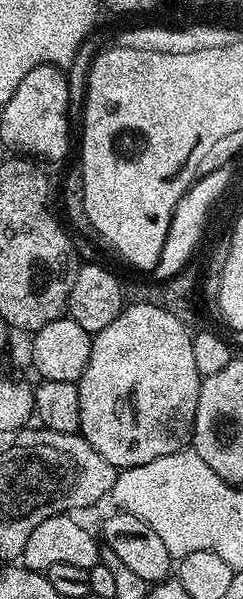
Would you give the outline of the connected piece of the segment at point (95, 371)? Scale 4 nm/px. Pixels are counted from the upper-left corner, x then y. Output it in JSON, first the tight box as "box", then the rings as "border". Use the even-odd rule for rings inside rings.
{"box":[78,303,203,469],"border":[[[135,303],[123,306],[122,311],[108,325],[108,329],[100,329],[92,338],[92,353],[88,357],[88,369],[84,369],[81,379],[78,380],[78,392],[80,393],[80,425],[78,431],[83,439],[104,457],[115,469],[125,469],[136,465],[148,465],[148,461],[156,461],[156,457],[168,457],[168,453],[176,453],[187,446],[194,429],[194,418],[196,417],[196,405],[200,397],[203,376],[196,369],[196,361],[192,357],[192,335],[187,324],[172,317],[165,307],[157,303]]]}

